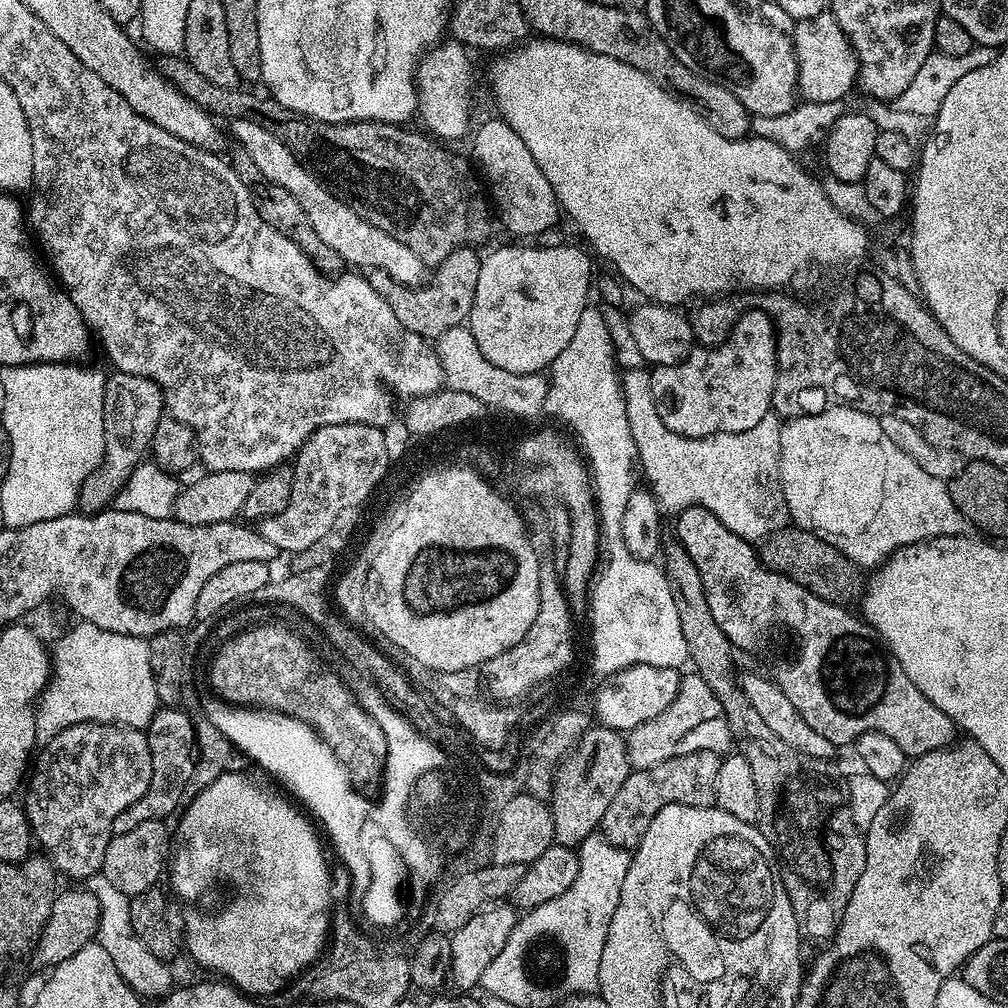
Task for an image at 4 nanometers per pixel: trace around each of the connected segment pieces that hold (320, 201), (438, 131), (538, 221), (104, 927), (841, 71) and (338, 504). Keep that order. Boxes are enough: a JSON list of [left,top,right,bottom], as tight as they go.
[[230,120,426,288],[416,38,472,142],[472,118,561,238],[86,874,174,998],[792,11,860,100],[259,422,388,554]]

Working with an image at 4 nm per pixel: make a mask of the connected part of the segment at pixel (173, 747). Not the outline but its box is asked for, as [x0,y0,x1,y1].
[113,708,192,836]

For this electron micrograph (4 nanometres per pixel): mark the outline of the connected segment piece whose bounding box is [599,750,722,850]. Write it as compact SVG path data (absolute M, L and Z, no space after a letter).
M698 750L694 754L678 754L678 758L666 758L658 766L646 770L629 771L622 790L610 802L602 818L599 831L605 840L625 850L635 849L641 836L646 834L654 814L671 804L707 808L716 804L716 783L722 761L721 753Z

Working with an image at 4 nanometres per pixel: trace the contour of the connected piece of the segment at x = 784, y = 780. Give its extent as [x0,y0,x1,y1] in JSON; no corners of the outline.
[662,542,866,942]

